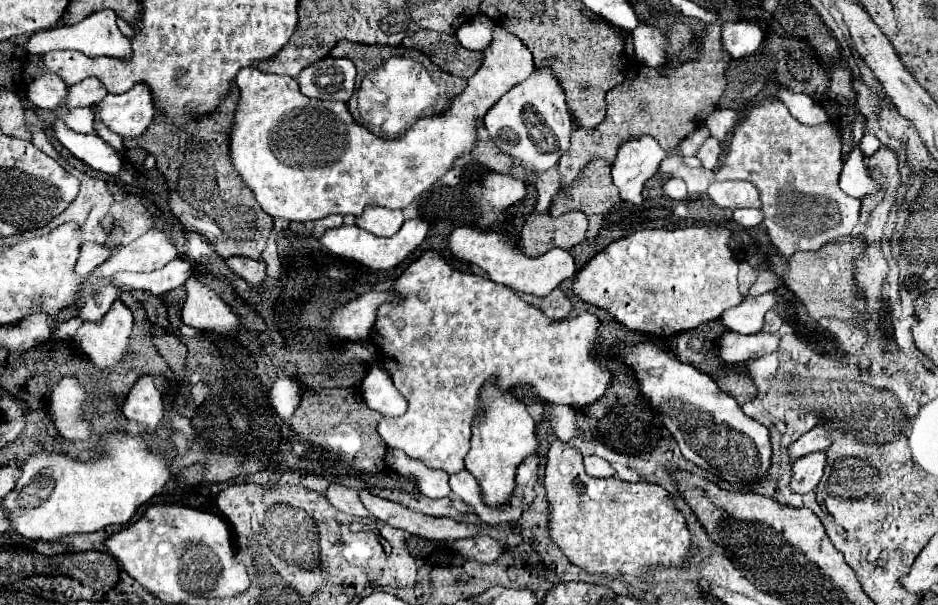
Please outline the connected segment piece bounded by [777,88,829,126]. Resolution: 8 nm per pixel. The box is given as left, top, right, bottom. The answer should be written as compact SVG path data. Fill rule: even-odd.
M781 88L779 90L779 100L789 108L791 116L797 118L799 122L807 124L807 126L817 126L817 124L825 124L829 118L827 118L827 112L815 104L807 94L795 94L791 90L785 90Z

